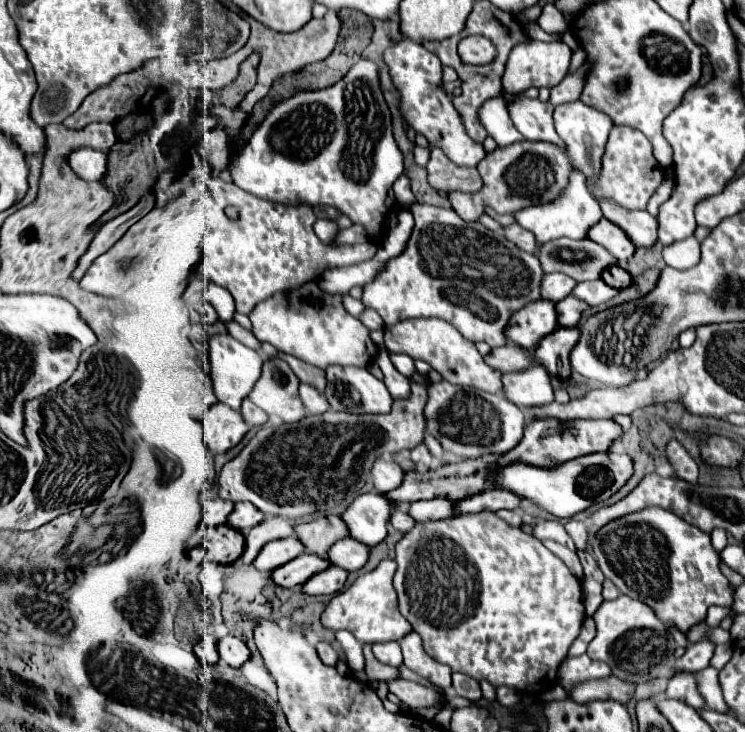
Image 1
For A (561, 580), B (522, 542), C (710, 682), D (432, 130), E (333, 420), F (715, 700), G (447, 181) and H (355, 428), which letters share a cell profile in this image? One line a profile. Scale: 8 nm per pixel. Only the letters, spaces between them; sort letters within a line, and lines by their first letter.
A B
C F
D
E H
G

